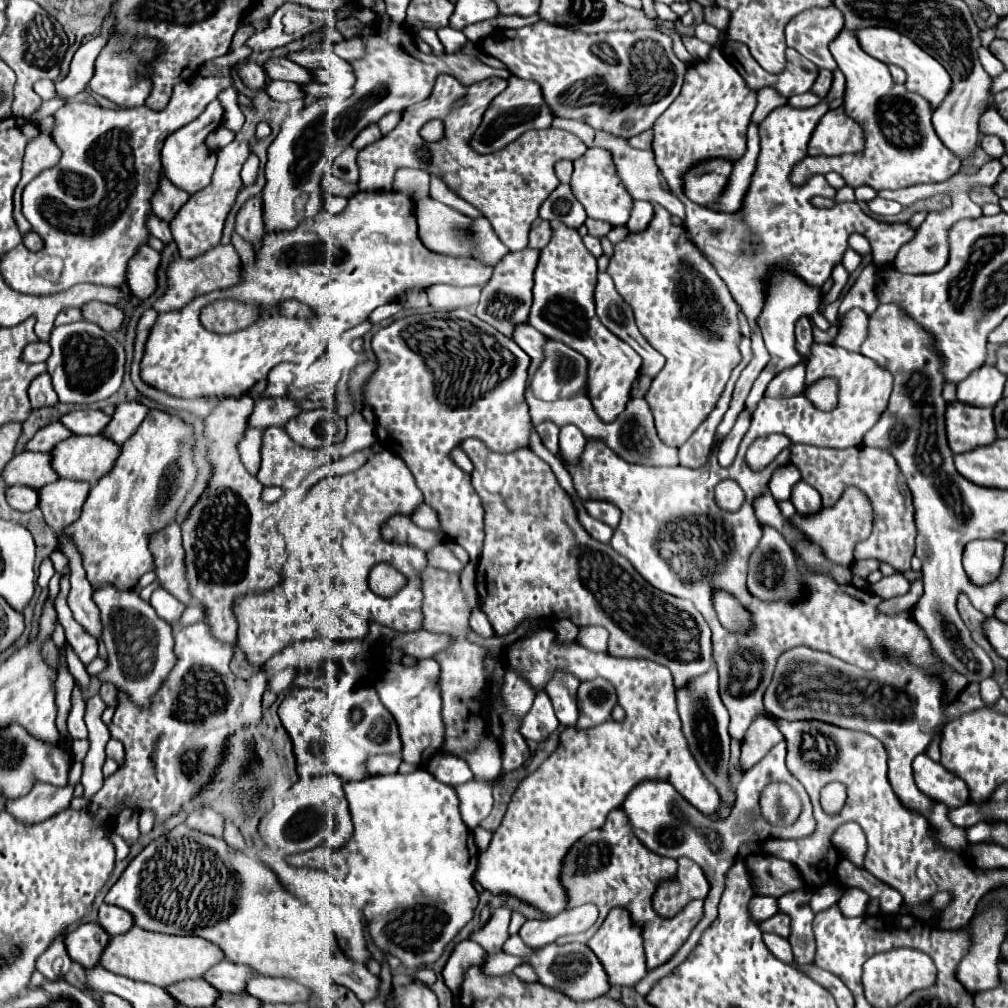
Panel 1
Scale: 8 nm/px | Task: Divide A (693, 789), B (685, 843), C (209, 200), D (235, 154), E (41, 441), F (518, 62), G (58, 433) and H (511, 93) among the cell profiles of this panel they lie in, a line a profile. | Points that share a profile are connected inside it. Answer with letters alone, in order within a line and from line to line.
A
B
C D
E G
F
H

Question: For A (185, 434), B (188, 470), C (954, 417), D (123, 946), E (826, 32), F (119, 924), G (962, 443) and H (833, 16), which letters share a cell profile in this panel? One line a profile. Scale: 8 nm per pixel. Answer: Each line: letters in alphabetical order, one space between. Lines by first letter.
A B
C G
D
E H
F

